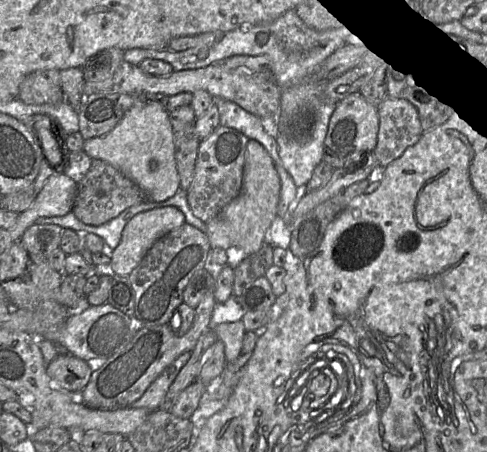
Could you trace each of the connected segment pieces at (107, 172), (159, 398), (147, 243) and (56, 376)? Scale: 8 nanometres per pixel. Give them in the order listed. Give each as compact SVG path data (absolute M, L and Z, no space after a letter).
M92 159L89 171L78 183L72 211L82 222L91 226L99 226L116 218L127 208L146 200L141 189L120 171L103 160Z
M191 352L182 353L177 357L130 407L145 408L150 412L162 408L169 387L190 357Z
M174 206L154 208L137 213L126 224L120 243L112 250L108 267L115 275L128 276L161 237L185 223L184 214Z
M59 353L48 364L46 372L56 389L80 393L89 383L93 371L86 361Z

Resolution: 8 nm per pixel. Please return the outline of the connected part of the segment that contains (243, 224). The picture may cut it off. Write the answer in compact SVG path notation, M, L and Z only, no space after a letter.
M248 140L243 167L242 186L238 196L221 212L205 223L211 248L241 248L247 255L260 249L264 236L272 221L277 217L280 197L280 179L274 163L266 149L256 140Z

